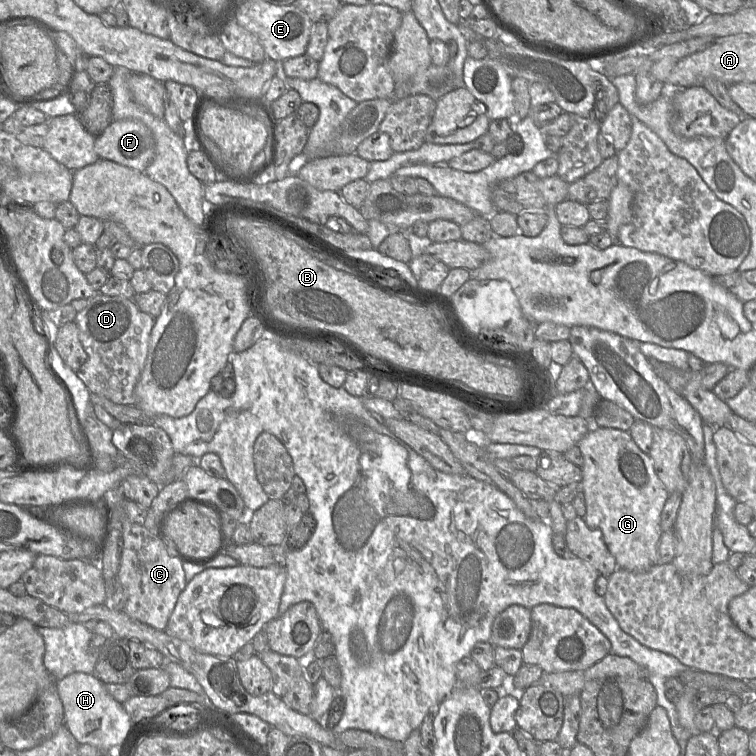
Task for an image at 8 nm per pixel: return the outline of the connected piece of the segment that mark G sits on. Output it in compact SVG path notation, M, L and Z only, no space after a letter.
M591 427L577 446L584 459L581 471L586 515L583 519L587 526L601 530L604 541L619 568L646 571L658 564L658 543L663 533L661 513L669 493L656 475L651 457L640 450L629 431L615 428Z

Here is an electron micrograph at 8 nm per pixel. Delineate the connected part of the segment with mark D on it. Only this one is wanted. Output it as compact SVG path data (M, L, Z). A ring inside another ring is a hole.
M98 291L88 299L86 307L77 313L74 322L78 326L80 341L87 354L85 363L76 371L77 376L91 393L103 396L116 404L135 405L135 387L148 355L150 334L155 318L142 312L133 299L106 296Z

